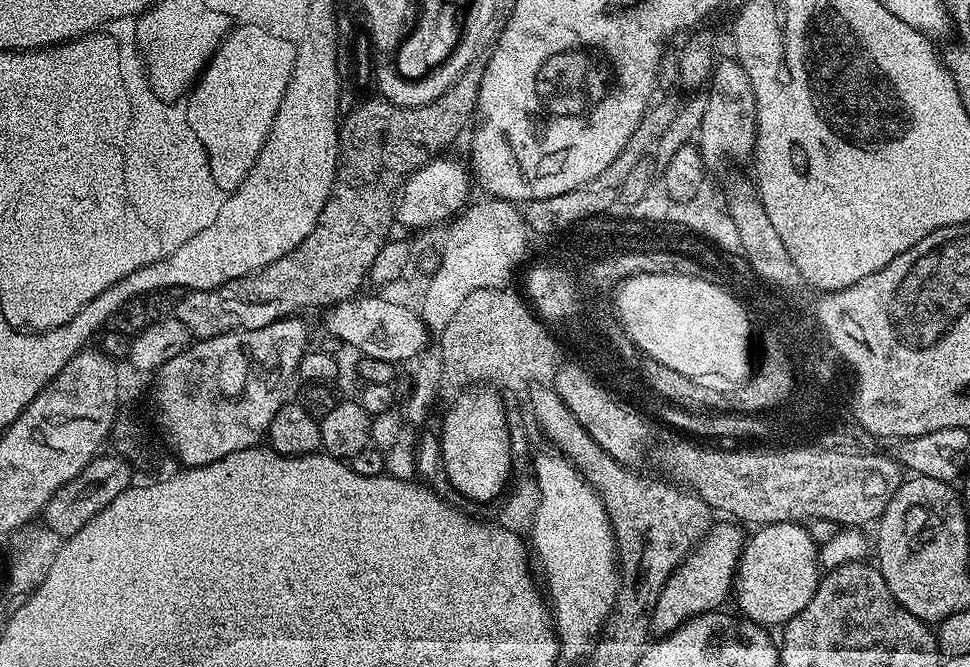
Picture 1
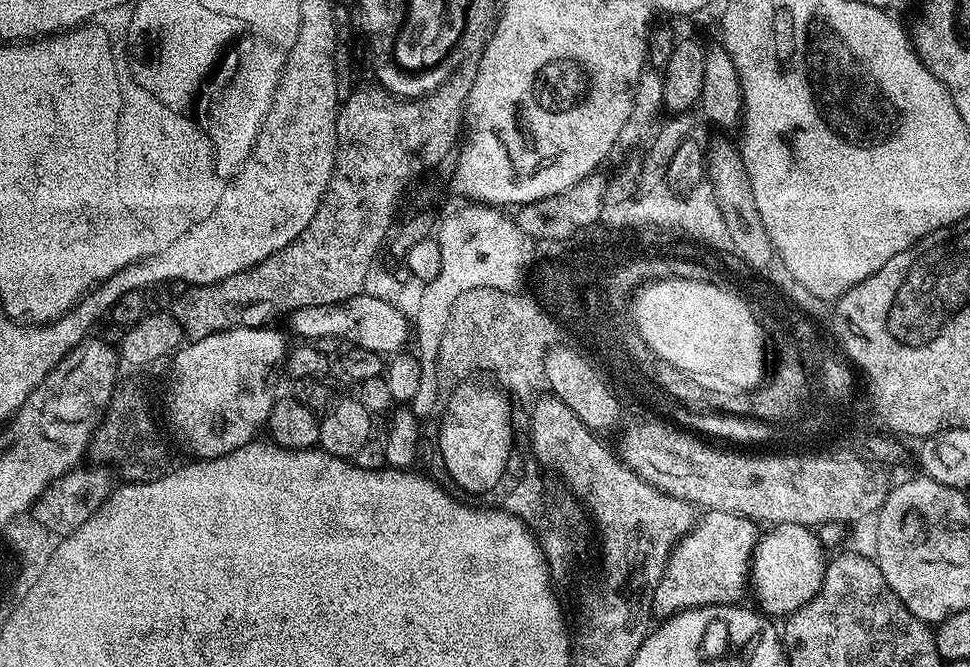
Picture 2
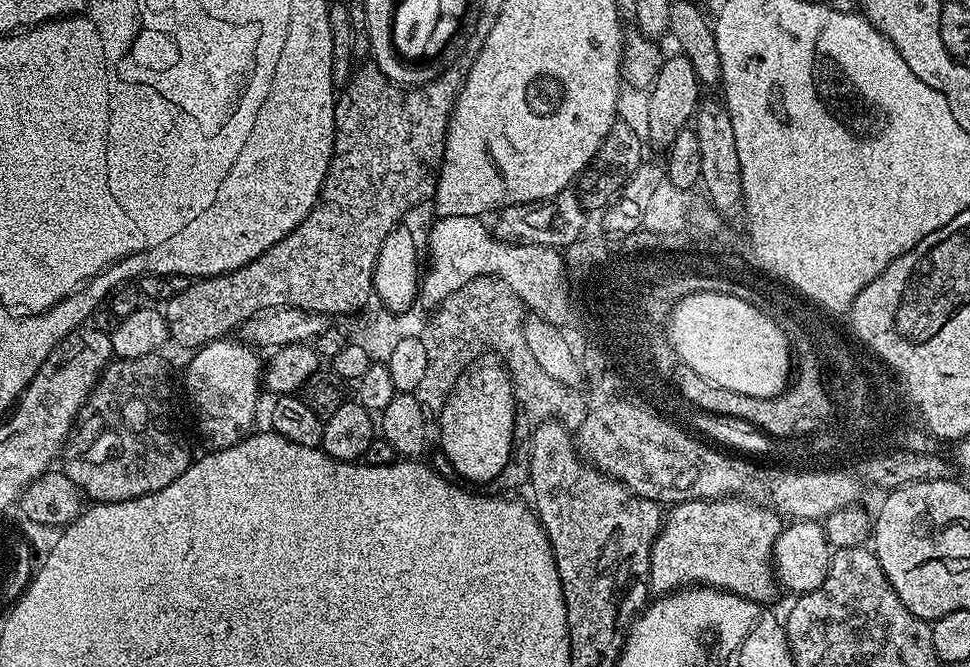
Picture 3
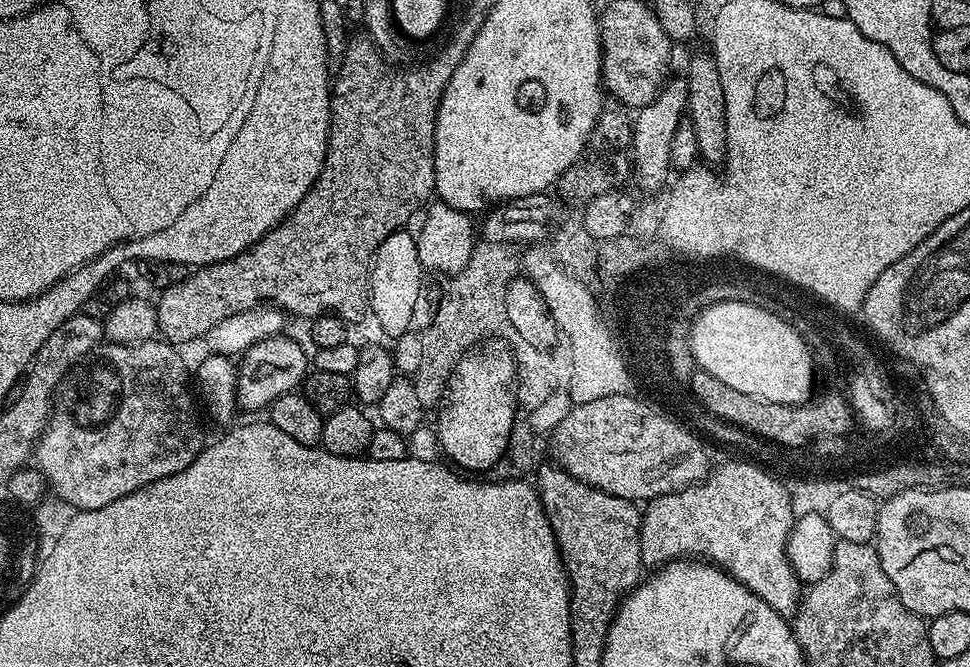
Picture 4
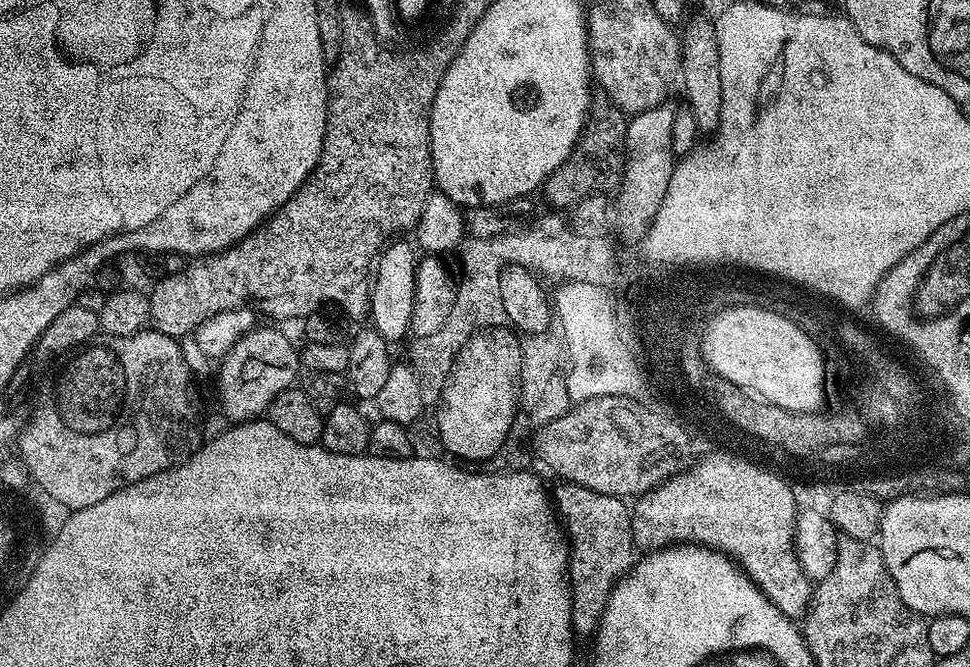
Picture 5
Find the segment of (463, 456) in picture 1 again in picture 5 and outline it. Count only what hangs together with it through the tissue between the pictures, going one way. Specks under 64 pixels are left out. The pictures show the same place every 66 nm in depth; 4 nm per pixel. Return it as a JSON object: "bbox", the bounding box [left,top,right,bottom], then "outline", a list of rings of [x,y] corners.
{"bbox":[438,332,518,457],"outline":[[[488,332],[484,338],[469,337],[466,342],[456,355],[458,362],[445,397],[438,440],[444,443],[443,451],[448,456],[461,452],[476,457],[500,444],[508,432],[512,404],[516,404],[511,393],[511,379],[518,371],[518,354],[516,341],[508,337],[508,332]]]}

